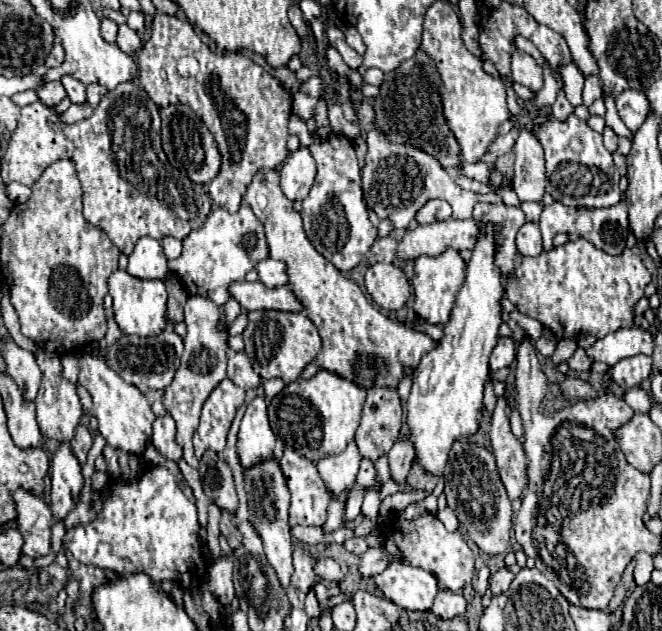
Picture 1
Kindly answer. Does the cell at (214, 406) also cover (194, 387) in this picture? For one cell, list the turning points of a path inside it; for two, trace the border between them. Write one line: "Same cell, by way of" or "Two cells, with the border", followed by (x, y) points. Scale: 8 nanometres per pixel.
Two cells, with the border (199, 459), (195, 455), (193, 435), (199, 426), (202, 406), (212, 393), (212, 390), (227, 377)

